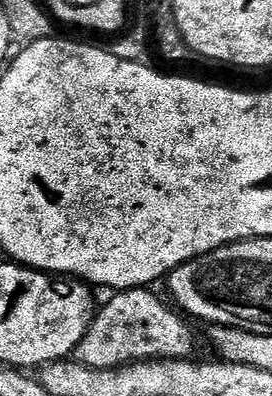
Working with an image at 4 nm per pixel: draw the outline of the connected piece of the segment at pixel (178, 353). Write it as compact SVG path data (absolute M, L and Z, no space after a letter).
M143 287L116 292L113 300L102 311L100 308L89 324L83 341L77 346L76 362L93 371L115 371L146 361L188 360L193 351L192 329L172 306L165 307L164 298L156 299L151 292Z

